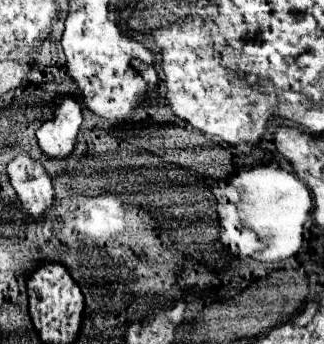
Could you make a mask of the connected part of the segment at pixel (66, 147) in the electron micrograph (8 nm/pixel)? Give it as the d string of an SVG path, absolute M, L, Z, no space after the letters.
M71 96L61 98L55 120L45 122L37 130L41 152L53 160L67 158L75 148L75 142L77 142L75 138L77 138L81 122L83 122L81 106L75 102L75 98Z

